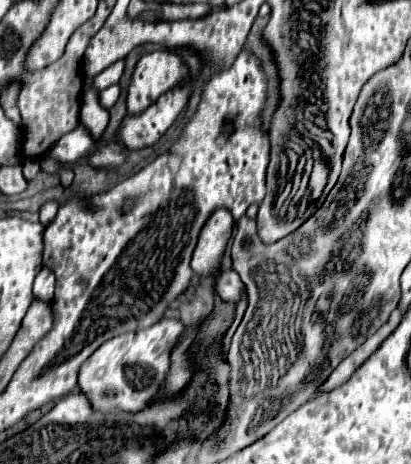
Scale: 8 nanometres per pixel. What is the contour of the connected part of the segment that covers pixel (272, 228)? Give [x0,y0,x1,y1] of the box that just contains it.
[257,192,318,244]

